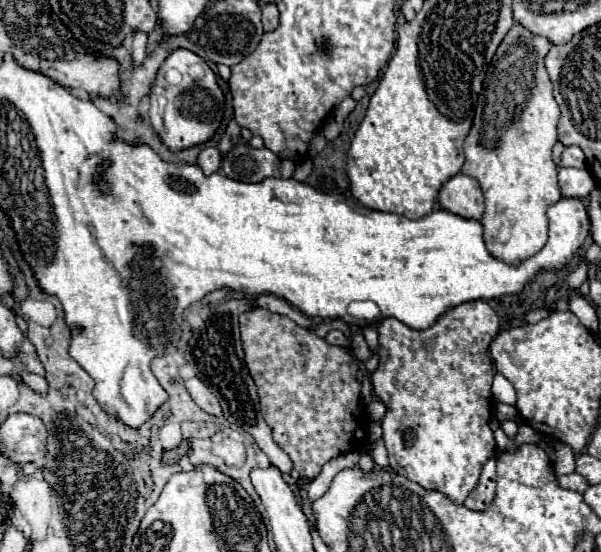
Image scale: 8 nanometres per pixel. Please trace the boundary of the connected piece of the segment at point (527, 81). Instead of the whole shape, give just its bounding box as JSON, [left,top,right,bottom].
[461,24,561,266]

